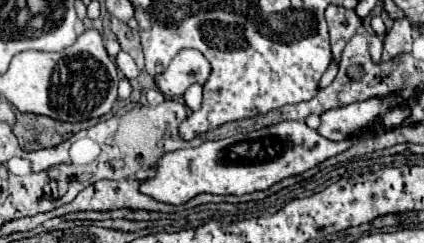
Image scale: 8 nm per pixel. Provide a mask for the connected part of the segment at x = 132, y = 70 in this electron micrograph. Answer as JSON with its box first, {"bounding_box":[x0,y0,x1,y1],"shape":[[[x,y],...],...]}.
{"bounding_box":[115,51,140,79],"shape":[[[120,51],[116,56],[115,61],[120,72],[127,79],[137,78],[139,76],[140,71],[134,60],[128,53]]]}

